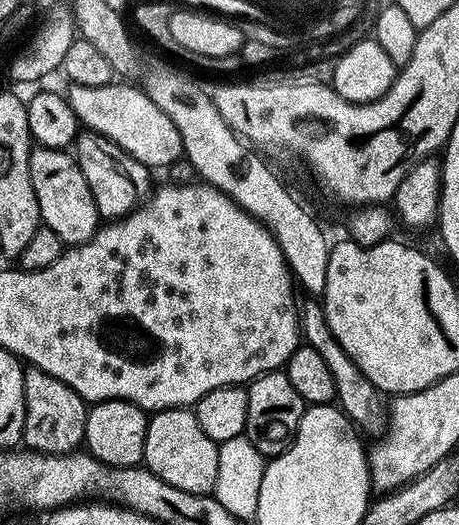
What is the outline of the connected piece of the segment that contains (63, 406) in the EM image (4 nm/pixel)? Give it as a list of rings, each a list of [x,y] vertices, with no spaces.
[[[28,366],[23,373],[25,397],[24,448],[39,451],[43,455],[70,455],[80,450],[86,437],[88,404],[72,387],[57,381],[40,367]]]

